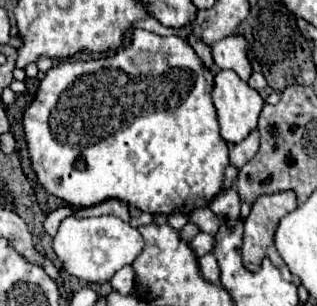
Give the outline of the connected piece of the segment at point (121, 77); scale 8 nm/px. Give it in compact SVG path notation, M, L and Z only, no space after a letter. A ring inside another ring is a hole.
M136 29L132 35L130 45L120 49L114 57L98 59L98 61L64 61L56 67L52 67L46 77L40 83L40 89L36 93L34 103L24 113L24 131L26 131L26 143L32 167L36 171L38 181L42 187L60 197L62 201L70 203L72 207L92 207L104 199L120 199L124 203L130 203L146 213L192 213L198 207L206 207L216 193L222 189L222 173L228 167L228 145L218 133L218 121L216 121L216 109L210 99L212 91L212 73L202 65L202 61L196 57L192 47L180 39L180 37L162 37L152 31Z

